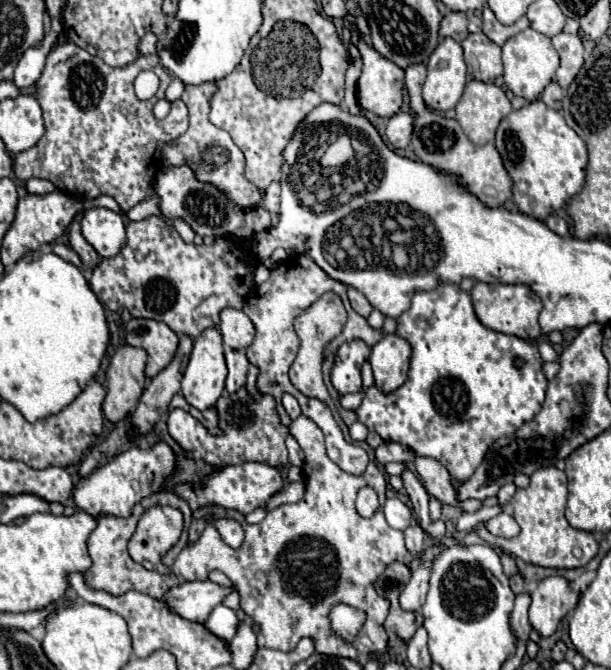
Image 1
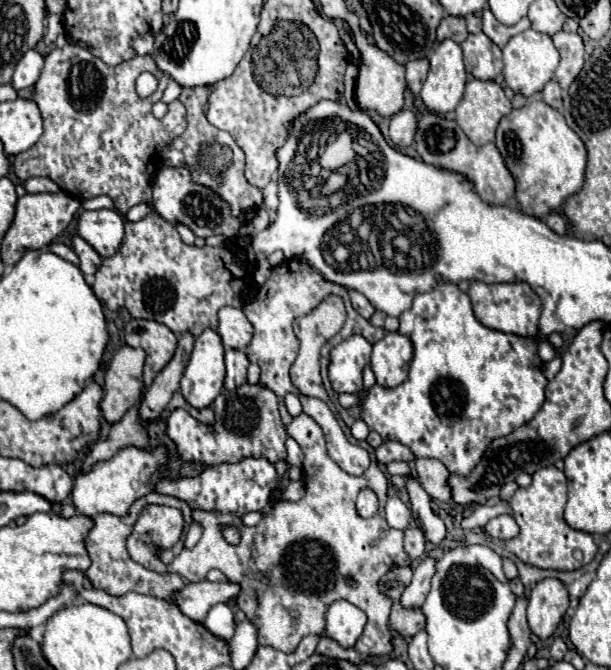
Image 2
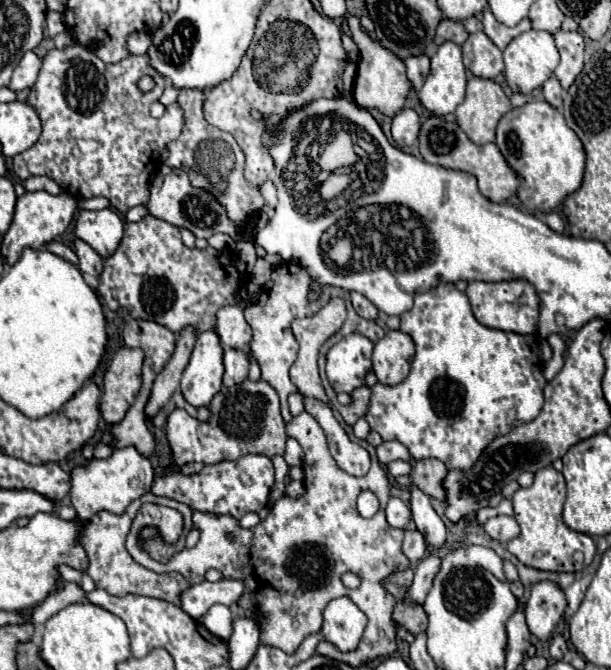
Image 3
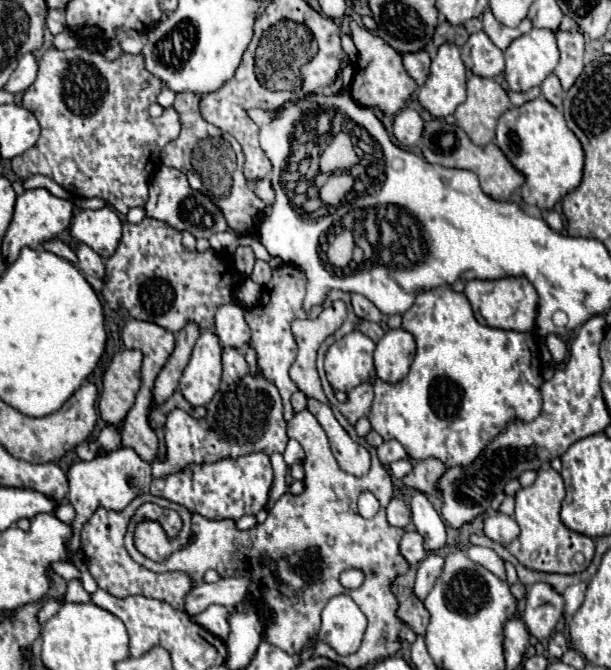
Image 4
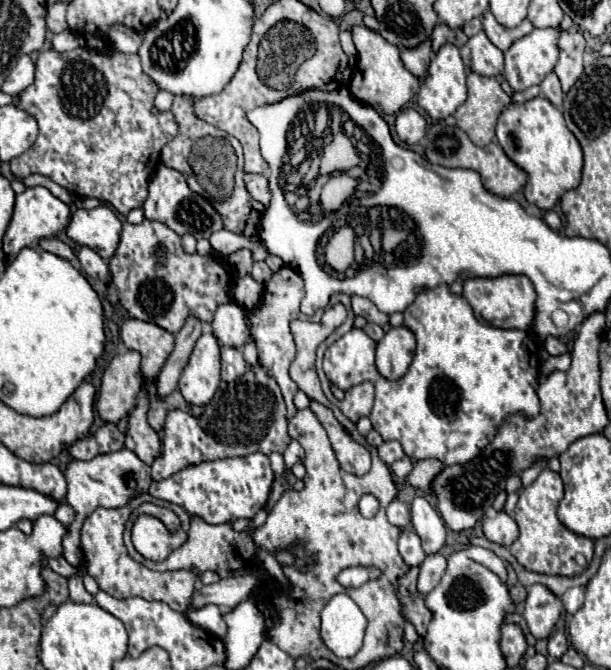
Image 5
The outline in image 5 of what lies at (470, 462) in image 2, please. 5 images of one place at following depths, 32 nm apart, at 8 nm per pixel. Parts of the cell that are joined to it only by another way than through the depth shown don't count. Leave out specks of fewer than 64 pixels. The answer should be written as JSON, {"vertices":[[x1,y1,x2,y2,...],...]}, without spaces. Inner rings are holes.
{"vertices":[[446,284,422,290,414,304,404,312,404,326,416,336,416,354,408,368,408,374,396,382,384,380,374,366,376,342,360,330,352,330,336,340,324,354,324,372,328,380,340,390,348,390,360,382,370,380,376,388,370,422,384,440,398,440,404,452,412,460,438,458,444,466,468,464,478,452,496,436,498,428,510,414,522,414,534,418,540,414,540,400,536,386,540,384,540,352,532,336,524,330,502,330,488,324,480,324,468,300,460,294,452,294]]}

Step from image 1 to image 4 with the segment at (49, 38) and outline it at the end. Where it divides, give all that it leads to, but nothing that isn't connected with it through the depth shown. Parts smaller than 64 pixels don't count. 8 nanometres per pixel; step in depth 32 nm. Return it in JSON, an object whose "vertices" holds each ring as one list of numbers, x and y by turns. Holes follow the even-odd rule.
{"vertices":[[49,9,46,17,46,27,53,35,64,31,67,28,65,9],[24,54,16,66,16,70,12,72,8,84,6,84,6,90,16,94,16,92,24,92,28,90,34,80,36,80,36,72,38,72,38,60,34,54]]}

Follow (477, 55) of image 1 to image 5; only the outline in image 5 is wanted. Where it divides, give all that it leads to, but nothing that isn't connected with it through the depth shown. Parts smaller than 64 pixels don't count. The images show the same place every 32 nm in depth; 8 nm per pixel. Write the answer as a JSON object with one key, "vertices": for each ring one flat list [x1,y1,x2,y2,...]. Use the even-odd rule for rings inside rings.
{"vertices":[[484,32,474,34,460,48,464,64,480,76,498,76,504,70,504,54,498,50]]}

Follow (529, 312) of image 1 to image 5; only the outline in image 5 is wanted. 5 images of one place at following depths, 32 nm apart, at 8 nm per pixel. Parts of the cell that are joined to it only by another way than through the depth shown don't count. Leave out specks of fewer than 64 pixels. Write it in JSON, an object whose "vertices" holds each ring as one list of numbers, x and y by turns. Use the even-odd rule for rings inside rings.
{"vertices":[[498,276,498,278,470,278,464,282,464,298,470,302,474,316,496,328,530,330,536,312,536,290,526,276]]}

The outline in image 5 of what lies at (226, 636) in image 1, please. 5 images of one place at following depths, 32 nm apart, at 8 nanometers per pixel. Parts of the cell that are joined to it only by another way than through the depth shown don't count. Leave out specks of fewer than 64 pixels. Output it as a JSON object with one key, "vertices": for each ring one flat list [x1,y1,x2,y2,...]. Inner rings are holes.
{"vertices":[[210,604,208,608,196,610,196,612,188,612,188,620,192,620,192,624,196,624,196,626,204,628,206,632,212,632,214,636,220,636,220,638,224,638,226,630,228,630,222,616,224,616,224,612,214,604]]}

